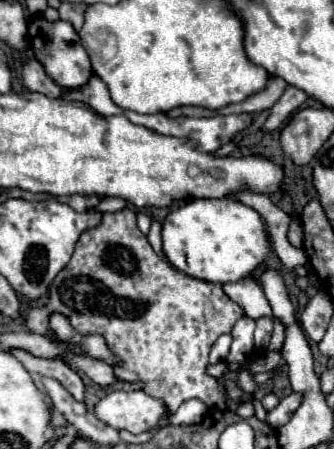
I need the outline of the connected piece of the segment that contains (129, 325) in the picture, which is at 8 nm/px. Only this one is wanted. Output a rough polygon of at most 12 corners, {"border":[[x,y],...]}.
{"border":[[133,208],[83,232],[29,330],[103,336],[167,414],[225,410],[205,368],[243,310]]}

